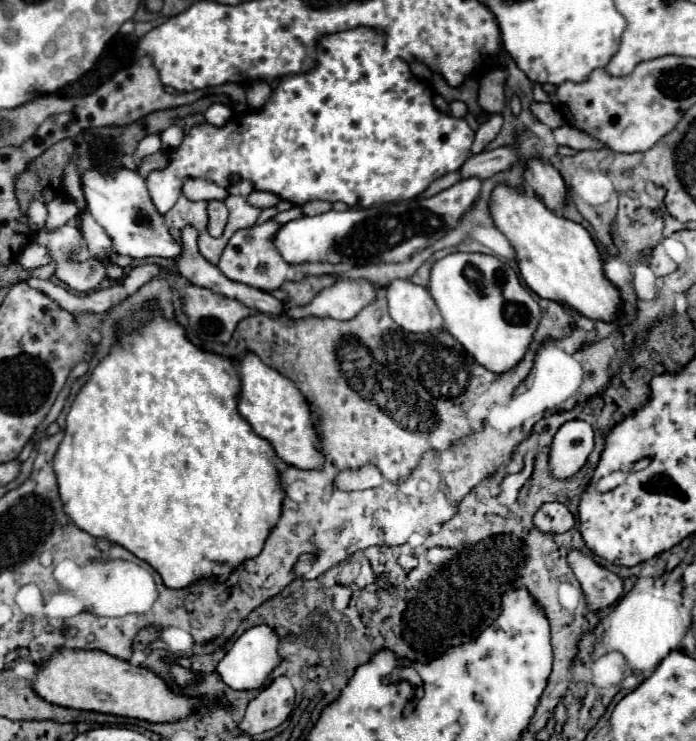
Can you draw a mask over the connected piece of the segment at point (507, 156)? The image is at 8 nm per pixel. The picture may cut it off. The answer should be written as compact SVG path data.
M503 146L497 150L489 150L489 152L479 152L479 154L471 154L465 164L461 166L461 178L491 178L493 174L511 168L517 162L517 152L513 146Z

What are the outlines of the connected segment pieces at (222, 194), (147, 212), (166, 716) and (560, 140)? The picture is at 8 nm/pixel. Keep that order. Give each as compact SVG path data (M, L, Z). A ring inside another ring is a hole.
M187 178L183 184L183 196L187 200L199 202L199 200L225 200L229 196L229 192L213 182L201 180L201 178Z
M89 168L83 172L83 194L87 200L87 210L97 220L97 224L107 232L113 240L113 248L117 254L131 258L179 258L181 246L169 234L165 226L165 218L157 212L145 180L139 172L129 168L117 168L113 172L97 172L97 168Z
M59 648L37 668L39 672L33 682L33 690L41 694L43 700L65 708L93 710L147 722L175 722L189 716L189 712L193 712L199 704L195 698L173 694L169 686L151 670L131 666L129 662L109 656L101 650Z
M563 124L561 128L555 128L553 130L555 138L557 138L557 144L561 146L569 146L569 148L575 148L575 150L589 150L589 148L605 148L605 144L599 144L595 142L591 136L587 136L585 132L569 126L569 124Z

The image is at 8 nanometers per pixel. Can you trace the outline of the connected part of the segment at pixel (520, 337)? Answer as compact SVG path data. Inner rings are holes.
M447 254L433 264L427 290L443 316L445 330L481 366L503 374L523 358L539 324L541 310L509 264L489 254Z

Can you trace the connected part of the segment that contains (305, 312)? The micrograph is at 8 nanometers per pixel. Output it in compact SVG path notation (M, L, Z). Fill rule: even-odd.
M339 280L331 288L325 288L307 306L295 306L289 310L291 318L305 316L329 316L335 320L351 320L357 312L375 300L375 286L367 280Z

